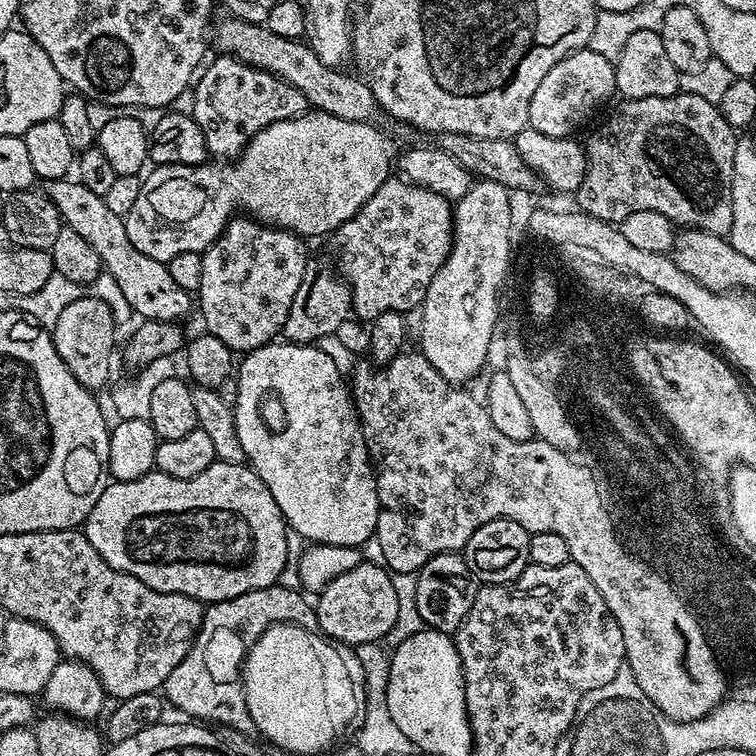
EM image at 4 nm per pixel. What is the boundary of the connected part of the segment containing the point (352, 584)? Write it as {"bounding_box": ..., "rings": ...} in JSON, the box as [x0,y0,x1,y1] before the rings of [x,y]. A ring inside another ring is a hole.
{"bounding_box":[314,562,398,646],"rings":[[[361,562],[354,570],[346,570],[334,582],[324,587],[314,604],[314,620],[325,637],[341,645],[359,646],[366,642],[380,642],[396,625],[398,595],[391,581],[392,573],[383,563]],[[341,640],[341,641],[340,641]],[[344,643],[344,644],[343,644]]]}

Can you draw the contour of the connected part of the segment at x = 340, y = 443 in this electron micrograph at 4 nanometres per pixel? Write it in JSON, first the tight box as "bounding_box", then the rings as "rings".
{"bounding_box":[234,342,380,546],"rings":[[[273,342],[264,344],[258,350],[243,353],[238,371],[235,373],[238,382],[238,402],[234,406],[236,416],[236,430],[238,440],[242,444],[245,457],[250,461],[251,467],[262,478],[262,482],[274,494],[274,502],[278,502],[278,510],[282,510],[285,521],[303,536],[305,541],[318,544],[337,544],[338,546],[364,546],[371,541],[376,534],[376,523],[380,513],[378,502],[378,490],[376,489],[376,474],[374,471],[373,457],[368,454],[368,447],[364,441],[364,432],[360,429],[360,416],[356,413],[356,406],[350,391],[350,384],[340,374],[337,366],[329,355],[310,344],[290,344],[287,342]]]}

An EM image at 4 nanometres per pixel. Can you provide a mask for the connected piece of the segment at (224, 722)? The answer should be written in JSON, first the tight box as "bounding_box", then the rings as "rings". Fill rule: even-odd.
{"bounding_box":[162,624,253,733],"rings":[[[208,624],[208,628],[200,628],[200,631],[196,633],[192,649],[188,651],[186,658],[182,658],[182,662],[178,662],[178,666],[174,666],[174,670],[170,670],[170,674],[162,686],[165,701],[171,707],[173,704],[178,711],[185,712],[188,715],[185,717],[191,718],[193,721],[207,722],[212,726],[233,727],[234,730],[251,733],[253,731],[252,719],[250,710],[246,706],[242,679],[242,665],[246,655],[244,638],[241,633],[225,628],[220,628],[220,632],[212,632],[212,624]]]}

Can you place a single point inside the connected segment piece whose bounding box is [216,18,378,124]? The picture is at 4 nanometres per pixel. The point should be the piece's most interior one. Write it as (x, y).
(328, 90)

